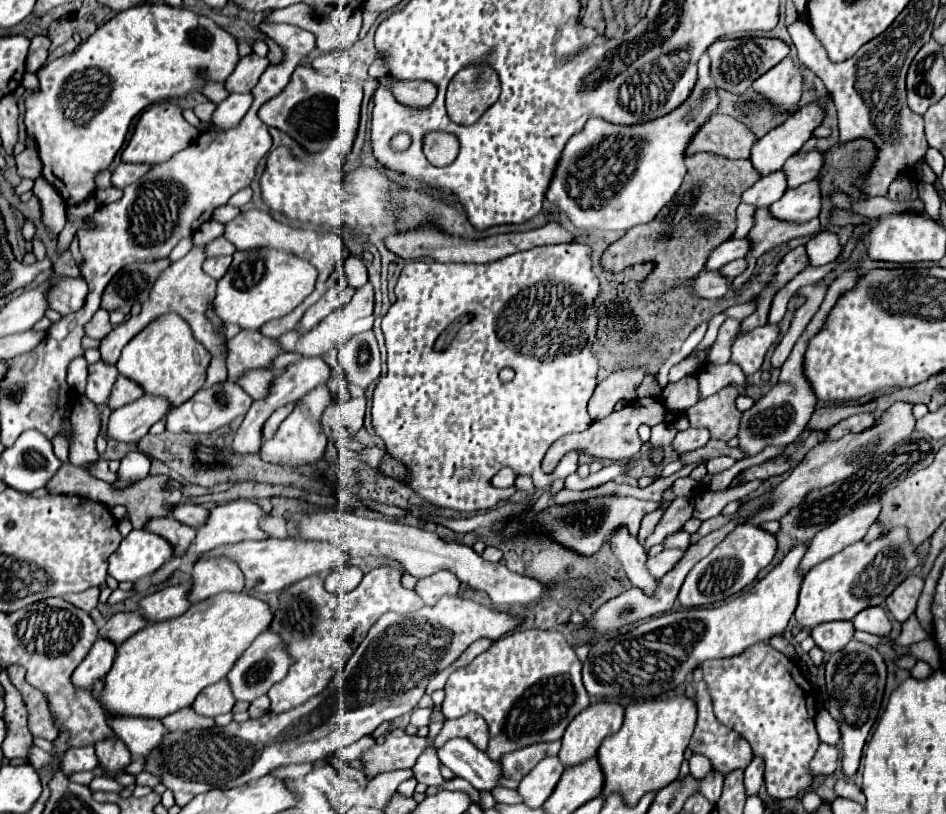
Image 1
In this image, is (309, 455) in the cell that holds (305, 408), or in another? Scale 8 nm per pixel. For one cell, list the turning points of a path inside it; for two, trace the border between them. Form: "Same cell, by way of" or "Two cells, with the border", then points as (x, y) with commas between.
Same cell, by way of (306, 432)

